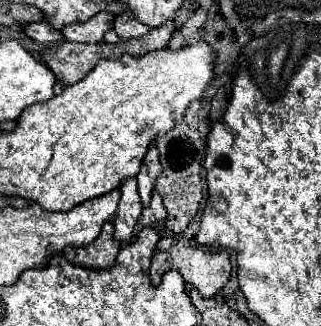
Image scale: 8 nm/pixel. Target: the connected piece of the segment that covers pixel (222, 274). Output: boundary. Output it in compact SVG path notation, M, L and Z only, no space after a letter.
M182 237L170 251L156 251L156 253L154 253L154 257L152 257L152 267L150 267L152 285L158 285L158 283L162 281L162 275L164 275L168 269L180 271L180 275L184 277L184 281L190 283L192 287L196 287L202 297L214 297L214 295L228 283L232 265L230 265L230 255L228 255L228 251L216 251L216 253L212 253L212 251L202 251L202 249L192 247L190 241L188 241L186 237Z

